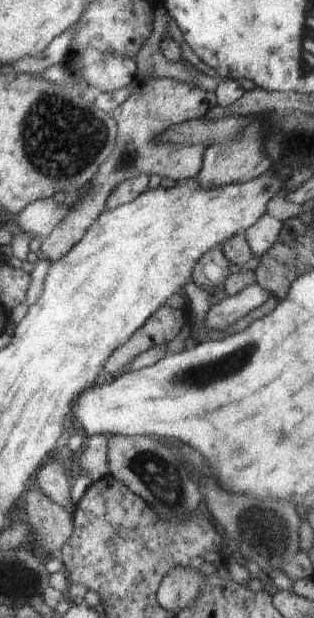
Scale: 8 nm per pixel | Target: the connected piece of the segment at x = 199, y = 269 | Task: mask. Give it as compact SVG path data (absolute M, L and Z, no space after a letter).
M220 245L209 249L196 262L192 272L192 281L200 287L214 286L219 288L223 286L229 273L228 260Z

